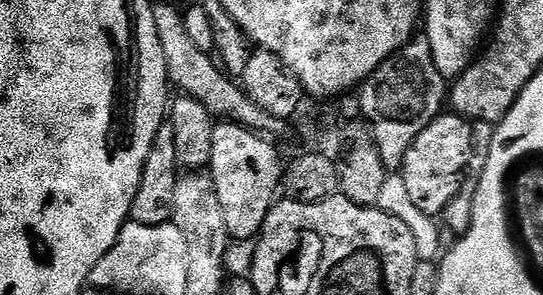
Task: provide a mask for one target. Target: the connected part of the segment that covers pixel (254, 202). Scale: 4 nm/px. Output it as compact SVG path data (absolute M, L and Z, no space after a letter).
M221 121L213 128L207 171L213 177L215 193L223 209L223 221L227 225L230 240L256 240L261 234L261 226L267 213L278 198L283 159L281 163L276 149L268 142L272 143L264 134L249 131L238 123Z

